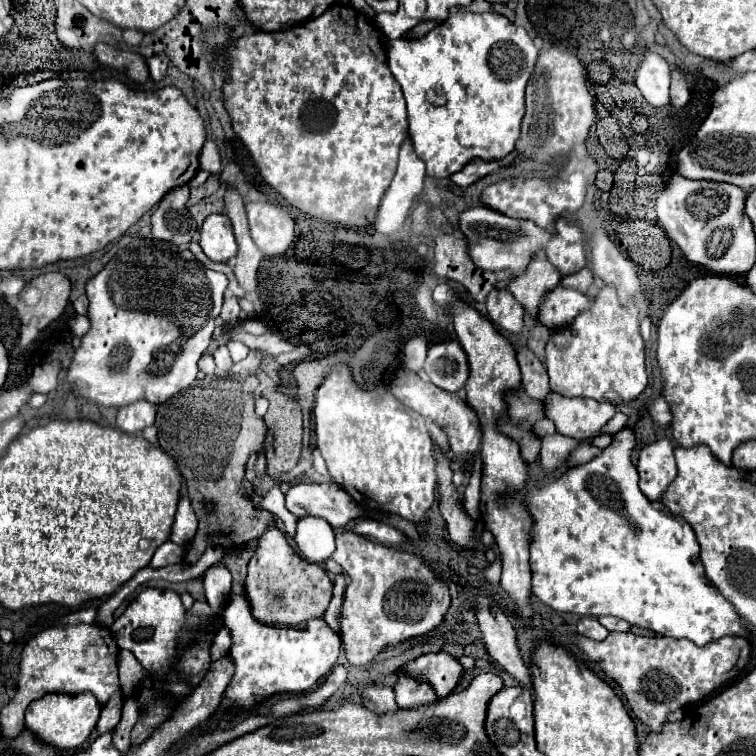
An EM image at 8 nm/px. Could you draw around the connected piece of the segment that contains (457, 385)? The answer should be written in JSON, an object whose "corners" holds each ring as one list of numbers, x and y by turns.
{"corners":[[456,340,430,346,424,370,430,376,430,382,434,382,438,388,444,388,446,392,462,390,470,376,468,356]]}

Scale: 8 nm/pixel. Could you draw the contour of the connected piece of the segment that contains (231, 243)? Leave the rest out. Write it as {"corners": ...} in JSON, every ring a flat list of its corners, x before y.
{"corners":[[210,214,200,230,200,246,214,262,228,262,236,256,236,238,226,214]]}

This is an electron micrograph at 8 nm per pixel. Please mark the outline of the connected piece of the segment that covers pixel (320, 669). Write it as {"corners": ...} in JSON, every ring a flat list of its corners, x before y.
{"corners":[[230,594,224,608,224,624,232,632,230,656,236,662,236,672,224,692,222,704,234,708,250,708,264,696,278,692,306,692,326,676,340,656,340,636,334,632,324,618,306,620,304,628,290,626,268,626,260,624,250,616,250,606,242,594]]}

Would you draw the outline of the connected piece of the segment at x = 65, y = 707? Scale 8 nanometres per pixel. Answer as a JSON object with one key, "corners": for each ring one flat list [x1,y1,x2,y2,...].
{"corners":[[48,694,26,708,26,728,44,744,58,750,78,750,96,728,100,706,96,696,86,694]]}

